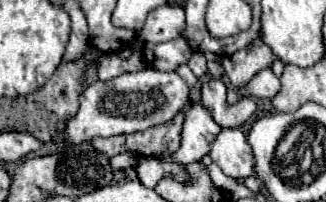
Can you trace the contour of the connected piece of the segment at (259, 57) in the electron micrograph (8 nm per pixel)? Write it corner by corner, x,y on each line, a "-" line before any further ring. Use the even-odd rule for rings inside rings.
257,37
257,41
253,41
253,45
233,53
233,61
231,55
223,57
221,65
225,69
225,73
229,75
231,83
235,87
243,87
257,71
271,67
271,63
277,57
273,57
273,51
261,41
261,37

